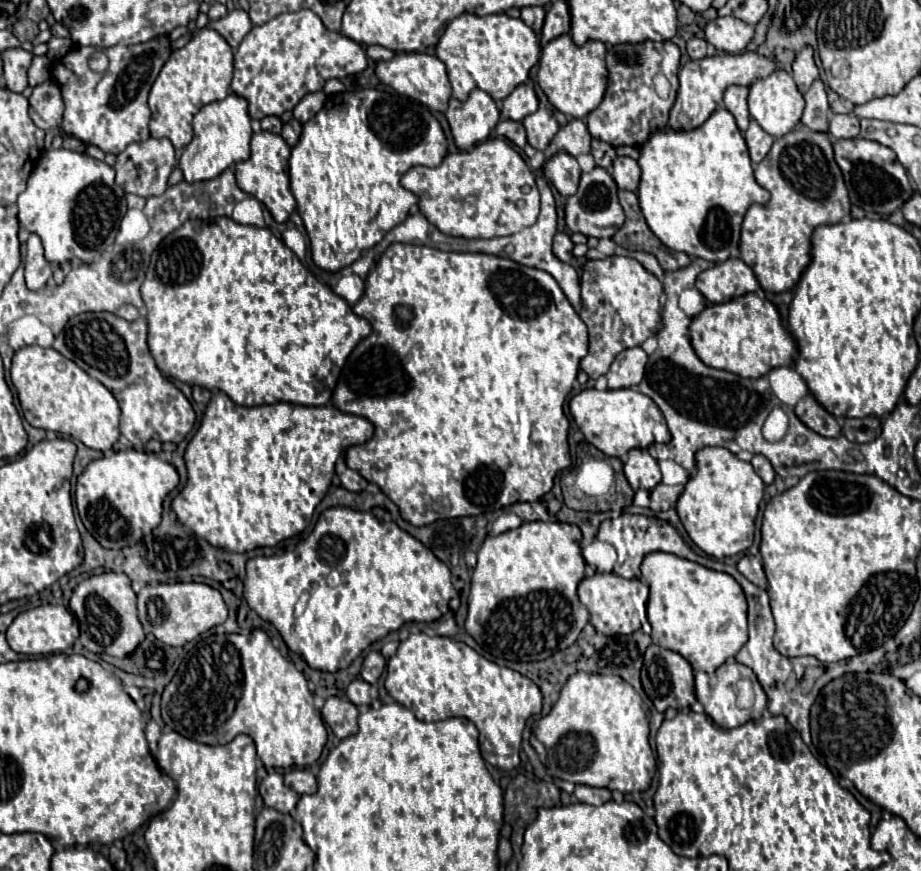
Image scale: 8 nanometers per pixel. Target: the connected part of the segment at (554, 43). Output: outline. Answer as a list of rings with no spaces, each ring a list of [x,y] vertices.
[[[563,34],[543,46],[537,82],[545,92],[547,100],[565,116],[585,120],[585,116],[601,104],[605,98],[609,70],[605,68],[605,44],[589,40],[585,46],[575,46],[569,34]]]

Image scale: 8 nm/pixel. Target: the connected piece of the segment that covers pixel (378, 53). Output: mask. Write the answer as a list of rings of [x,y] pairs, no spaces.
[[[369,46],[367,48],[367,56],[373,58],[375,62],[383,62],[383,60],[391,60],[395,56],[393,50],[387,50],[383,46]]]

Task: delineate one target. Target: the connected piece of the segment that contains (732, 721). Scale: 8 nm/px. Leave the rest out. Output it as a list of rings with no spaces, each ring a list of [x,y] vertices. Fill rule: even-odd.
[[[735,660],[723,664],[713,676],[705,674],[705,672],[697,672],[695,674],[695,696],[697,700],[705,706],[705,712],[707,716],[713,718],[715,724],[719,724],[721,728],[737,728],[749,720],[757,720],[763,716],[763,712],[767,710],[767,696],[765,696],[765,690],[761,688],[755,672],[749,668],[749,666],[743,666],[743,664],[737,664]],[[741,678],[749,678],[753,682],[753,688],[755,688],[755,704],[745,710],[745,708],[739,708],[737,706],[737,692],[735,692],[735,684],[741,680]]]

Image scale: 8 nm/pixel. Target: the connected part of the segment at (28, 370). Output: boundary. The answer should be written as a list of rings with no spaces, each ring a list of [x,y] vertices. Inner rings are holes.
[[[27,346],[15,352],[11,366],[11,380],[19,392],[19,402],[25,420],[41,430],[53,430],[59,434],[81,440],[87,448],[107,452],[119,440],[119,404],[113,394],[73,360],[61,356],[53,348]]]

